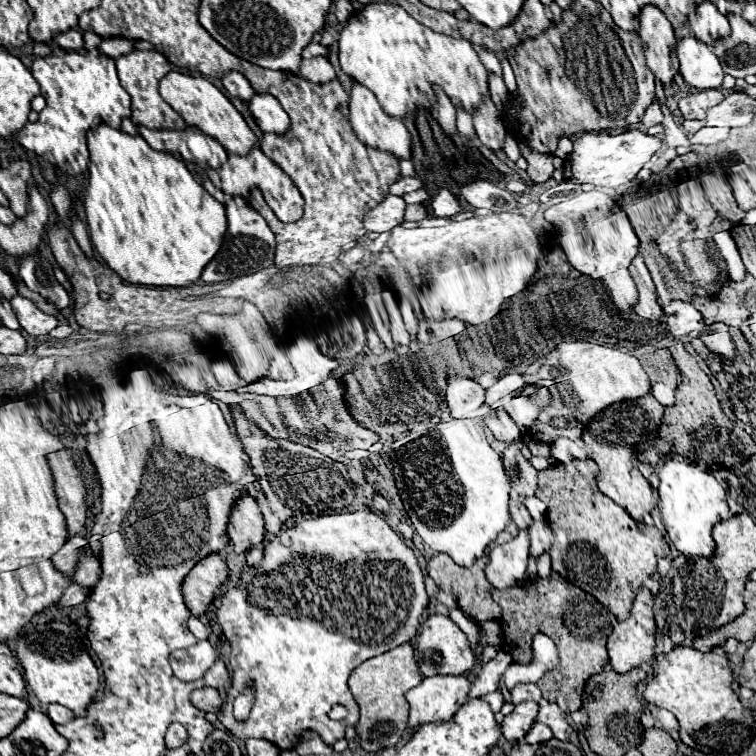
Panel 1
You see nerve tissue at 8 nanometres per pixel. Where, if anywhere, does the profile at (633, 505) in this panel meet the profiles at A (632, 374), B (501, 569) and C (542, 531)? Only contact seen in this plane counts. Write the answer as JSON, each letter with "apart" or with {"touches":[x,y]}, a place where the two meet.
{"A":{"touches":[608,406]},"B":"apart","C":"apart"}

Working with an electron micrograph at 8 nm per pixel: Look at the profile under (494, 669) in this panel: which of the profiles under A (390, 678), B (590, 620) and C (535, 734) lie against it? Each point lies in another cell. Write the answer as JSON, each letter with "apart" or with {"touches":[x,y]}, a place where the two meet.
{"A":"apart","B":{"touches":[509,654]},"C":"apart"}

